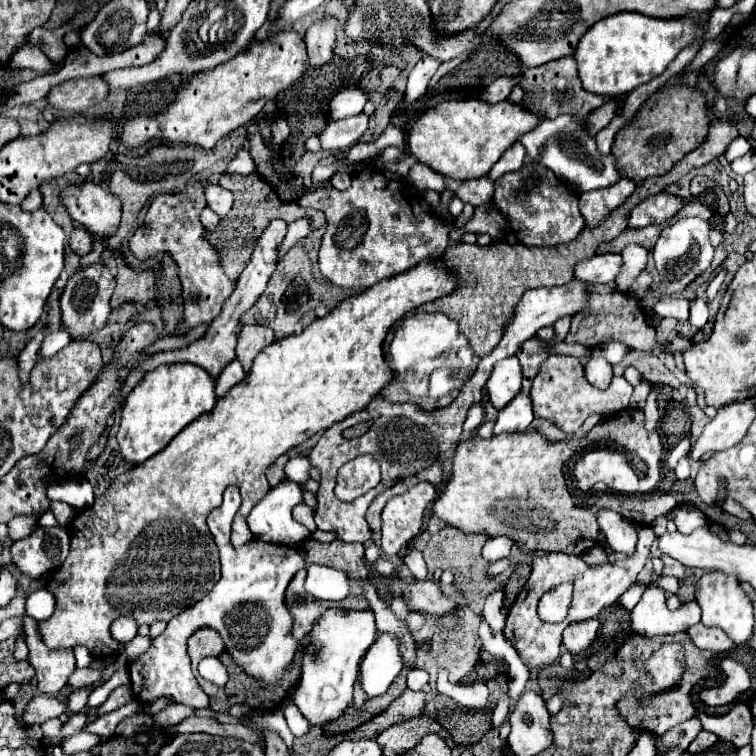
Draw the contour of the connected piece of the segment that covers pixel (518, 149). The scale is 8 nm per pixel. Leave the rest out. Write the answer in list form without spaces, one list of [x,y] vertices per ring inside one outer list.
[[[513,146],[513,148],[505,150],[505,154],[499,158],[499,162],[491,168],[489,176],[493,180],[497,180],[505,172],[517,172],[523,166],[523,158],[525,158],[525,148],[523,146]]]

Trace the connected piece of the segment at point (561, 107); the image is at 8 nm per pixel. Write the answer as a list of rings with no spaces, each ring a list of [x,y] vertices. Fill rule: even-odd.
[[[573,56],[559,58],[543,66],[527,68],[521,76],[521,88],[525,96],[519,104],[529,108],[529,112],[541,118],[557,118],[559,114],[571,114],[571,116],[579,114],[581,118],[585,118],[585,114],[589,114],[593,108],[599,108],[605,102],[603,96],[595,96],[581,88],[581,80],[577,76],[577,66],[575,66]]]

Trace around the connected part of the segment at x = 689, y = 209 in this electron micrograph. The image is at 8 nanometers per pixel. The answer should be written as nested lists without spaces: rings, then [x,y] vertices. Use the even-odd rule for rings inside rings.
[[[689,200],[689,202],[685,202],[685,206],[681,208],[681,212],[677,212],[677,214],[671,218],[671,222],[675,224],[677,220],[689,218],[689,216],[697,216],[697,218],[709,220],[709,218],[711,218],[711,210],[709,210],[707,206],[703,206],[699,200]]]

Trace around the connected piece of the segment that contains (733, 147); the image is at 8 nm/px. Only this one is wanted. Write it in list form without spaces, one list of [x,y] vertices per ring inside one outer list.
[[[737,136],[737,138],[729,144],[729,148],[725,150],[725,158],[731,162],[731,160],[735,160],[735,158],[741,158],[741,156],[747,154],[749,150],[751,150],[749,140],[747,140],[745,136]]]

